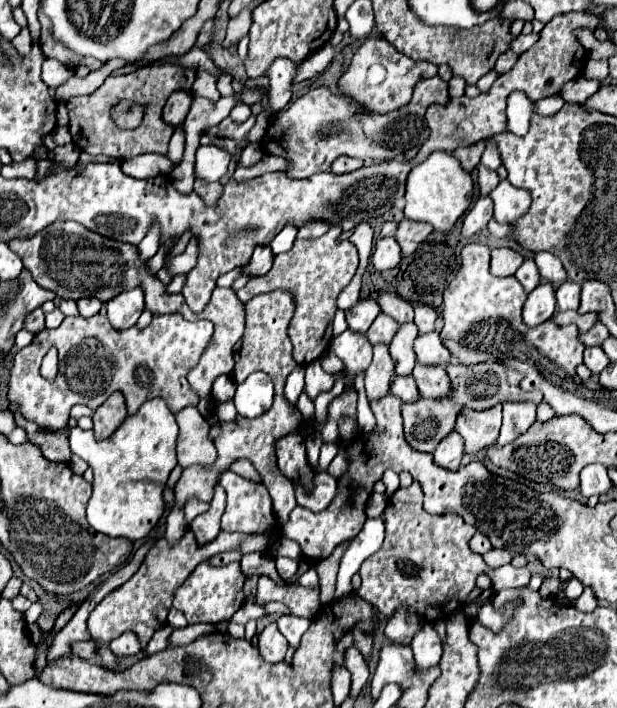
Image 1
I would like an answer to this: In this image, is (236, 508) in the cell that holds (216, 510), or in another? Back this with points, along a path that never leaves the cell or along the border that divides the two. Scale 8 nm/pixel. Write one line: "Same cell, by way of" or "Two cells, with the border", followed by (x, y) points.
Two cells, with the border (219, 485), (222, 488), (224, 488), (227, 496), (225, 512), (224, 515), (221, 517), (221, 531)

